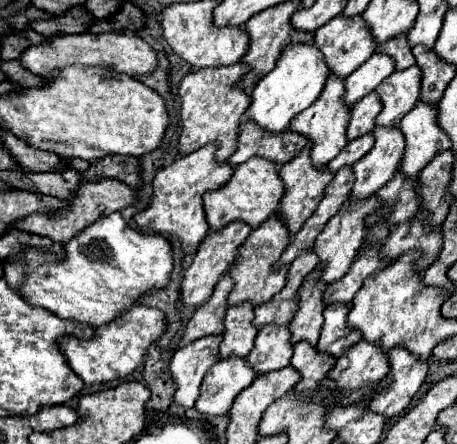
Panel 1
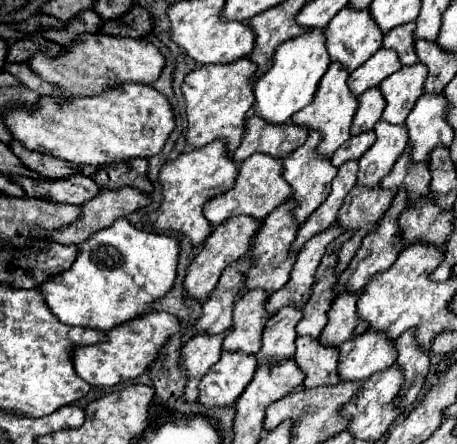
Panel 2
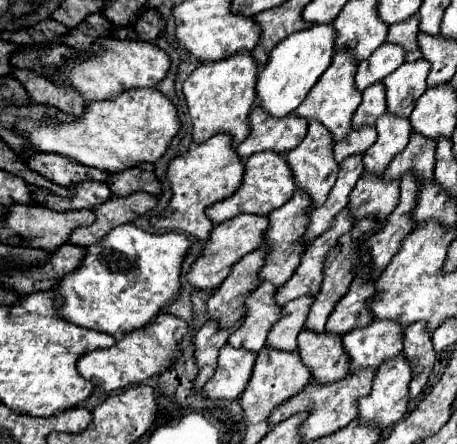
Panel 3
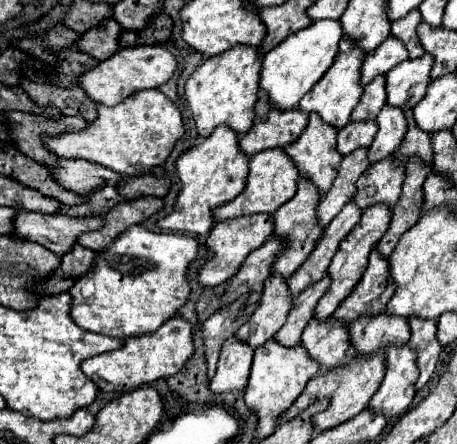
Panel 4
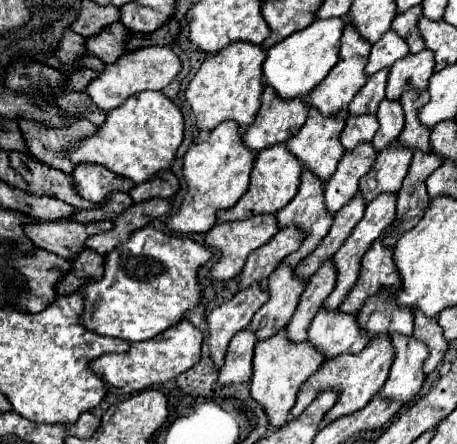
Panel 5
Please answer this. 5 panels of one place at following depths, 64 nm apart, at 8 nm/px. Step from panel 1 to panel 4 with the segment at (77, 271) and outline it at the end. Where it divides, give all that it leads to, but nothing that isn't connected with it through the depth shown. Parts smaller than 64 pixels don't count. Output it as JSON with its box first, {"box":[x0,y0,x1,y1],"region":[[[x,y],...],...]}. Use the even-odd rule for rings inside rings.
{"box":[70,226,206,338],"region":[[[132,226],[124,234],[120,234],[106,250],[98,252],[94,260],[94,270],[86,276],[78,278],[76,284],[70,288],[72,294],[72,318],[74,322],[96,334],[114,336],[114,338],[130,338],[130,336],[144,336],[156,332],[168,318],[174,318],[176,312],[188,302],[190,284],[188,284],[188,266],[198,260],[206,258],[206,248],[202,248],[192,236],[186,234],[172,234],[172,232],[150,232],[144,226]]]}

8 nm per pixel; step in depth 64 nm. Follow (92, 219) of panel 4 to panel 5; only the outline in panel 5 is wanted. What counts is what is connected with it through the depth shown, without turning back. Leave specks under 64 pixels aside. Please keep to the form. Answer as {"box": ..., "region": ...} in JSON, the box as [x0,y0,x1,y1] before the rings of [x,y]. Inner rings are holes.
{"box":[24,220,112,260],"region":[[[110,220],[104,222],[90,222],[90,224],[80,224],[80,222],[38,222],[38,224],[30,224],[24,226],[26,234],[30,236],[30,240],[48,252],[54,252],[60,258],[66,260],[74,260],[84,248],[84,240],[88,240],[88,236],[96,236],[96,232],[108,232],[108,228],[112,228]]]}

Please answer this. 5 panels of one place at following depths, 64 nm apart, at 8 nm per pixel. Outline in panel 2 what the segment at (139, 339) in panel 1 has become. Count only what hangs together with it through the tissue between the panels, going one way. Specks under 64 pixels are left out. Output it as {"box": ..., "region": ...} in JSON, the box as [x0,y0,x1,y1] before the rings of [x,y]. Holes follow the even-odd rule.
{"box":[74,312,180,386],"region":[[[148,312],[108,332],[108,342],[74,350],[74,368],[90,386],[116,386],[144,374],[158,358],[160,348],[180,330],[180,320],[168,312]]]}

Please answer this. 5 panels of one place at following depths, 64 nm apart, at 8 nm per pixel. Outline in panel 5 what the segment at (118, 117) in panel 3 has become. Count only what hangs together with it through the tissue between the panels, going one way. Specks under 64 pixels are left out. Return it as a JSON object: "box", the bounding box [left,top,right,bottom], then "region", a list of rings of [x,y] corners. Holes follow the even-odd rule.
{"box":[68,92,184,184],"region":[[[140,92],[130,96],[122,106],[106,114],[106,122],[98,132],[82,140],[68,152],[74,164],[100,164],[118,176],[126,176],[140,184],[156,176],[160,170],[170,170],[176,150],[184,140],[182,112],[162,92]]]}

